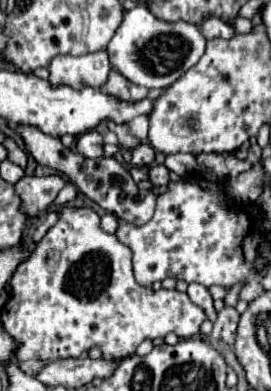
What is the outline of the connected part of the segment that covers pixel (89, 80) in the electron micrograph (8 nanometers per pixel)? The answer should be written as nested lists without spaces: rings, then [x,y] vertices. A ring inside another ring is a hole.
[[[93,52],[85,56],[57,56],[49,64],[49,82],[53,86],[67,84],[75,90],[85,86],[101,88],[107,82],[111,64],[107,52]]]

